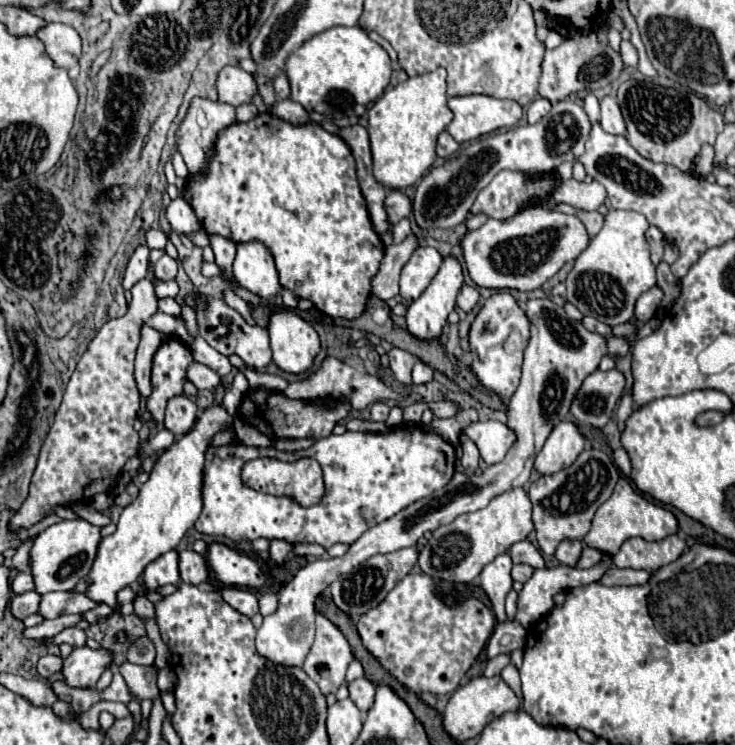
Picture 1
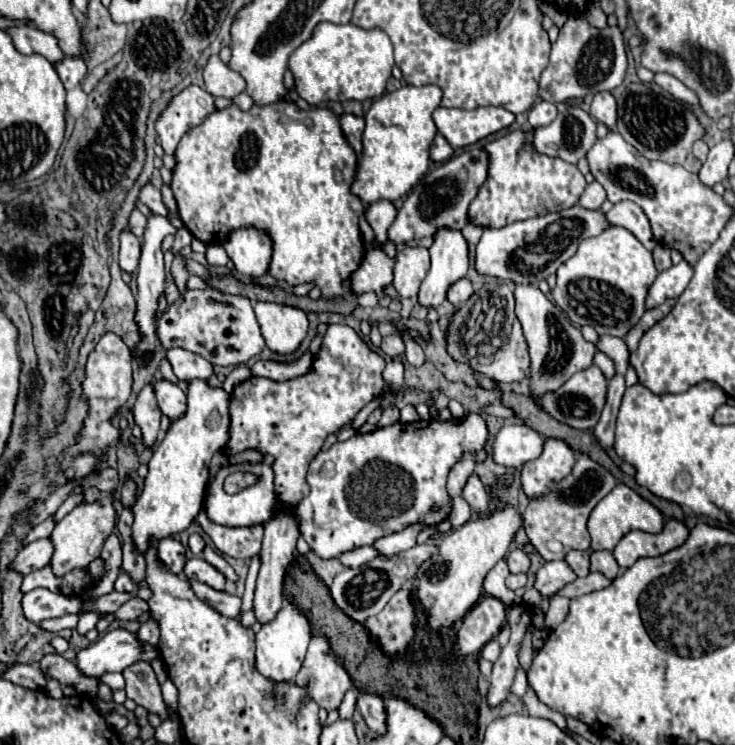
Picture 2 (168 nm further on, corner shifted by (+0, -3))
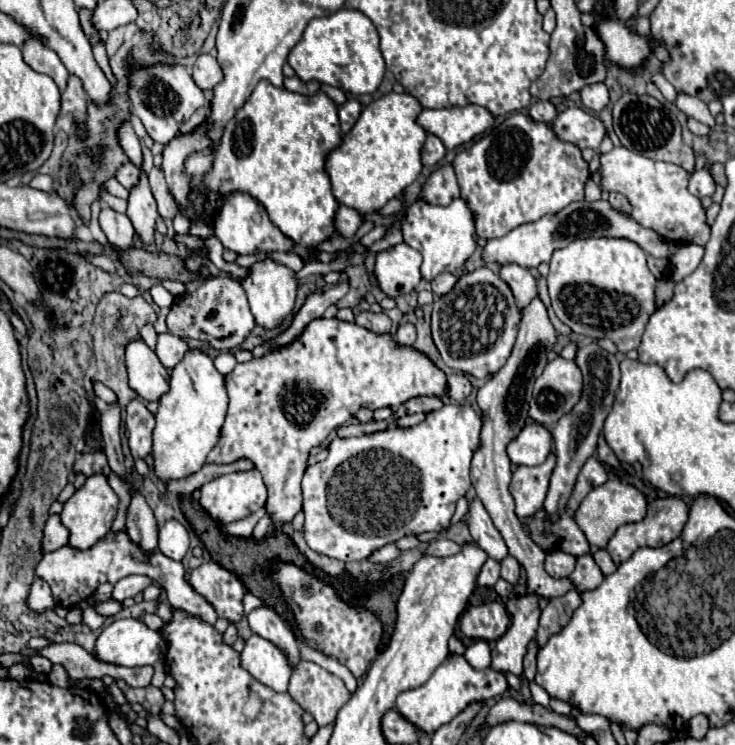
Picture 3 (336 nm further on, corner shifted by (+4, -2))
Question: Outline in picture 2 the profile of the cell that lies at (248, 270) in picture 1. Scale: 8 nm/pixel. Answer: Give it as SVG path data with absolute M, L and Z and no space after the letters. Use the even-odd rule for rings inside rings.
M256 228L236 230L224 242L228 258L234 262L238 274L246 278L260 278L268 274L272 240L266 232Z

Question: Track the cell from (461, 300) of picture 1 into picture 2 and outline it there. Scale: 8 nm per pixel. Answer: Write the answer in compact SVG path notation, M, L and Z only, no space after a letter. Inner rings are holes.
M462 278L462 280L458 280L456 284L452 284L452 288L448 290L448 300L450 300L454 306L462 306L472 294L474 294L472 284L470 284L466 278Z

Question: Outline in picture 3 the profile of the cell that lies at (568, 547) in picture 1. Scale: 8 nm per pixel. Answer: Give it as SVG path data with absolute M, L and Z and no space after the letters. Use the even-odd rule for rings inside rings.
M582 555L582 557L578 557L576 569L568 575L568 579L574 583L574 587L580 593L584 593L584 591L596 589L604 581L604 575L602 575L600 567L594 563L592 555Z

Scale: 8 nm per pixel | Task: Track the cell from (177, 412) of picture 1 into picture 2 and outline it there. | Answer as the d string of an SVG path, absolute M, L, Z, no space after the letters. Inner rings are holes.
M158 380L154 384L156 400L162 410L170 420L178 420L186 412L186 394L180 390L180 386L168 382L168 380Z

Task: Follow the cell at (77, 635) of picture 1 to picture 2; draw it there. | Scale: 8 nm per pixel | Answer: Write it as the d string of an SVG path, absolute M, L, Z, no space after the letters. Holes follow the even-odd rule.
M86 612L84 616L80 616L80 622L78 622L78 626L76 626L78 634L84 636L88 630L92 630L92 628L96 626L98 620L100 620L100 614L96 614L96 612Z

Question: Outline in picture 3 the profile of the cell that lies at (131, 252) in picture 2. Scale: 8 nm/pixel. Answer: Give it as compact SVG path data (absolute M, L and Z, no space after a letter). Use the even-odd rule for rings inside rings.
M104 205L98 219L100 219L100 227L102 227L104 235L108 237L108 241L112 245L116 245L118 249L128 249L132 245L134 227L126 215L116 213L114 209Z

